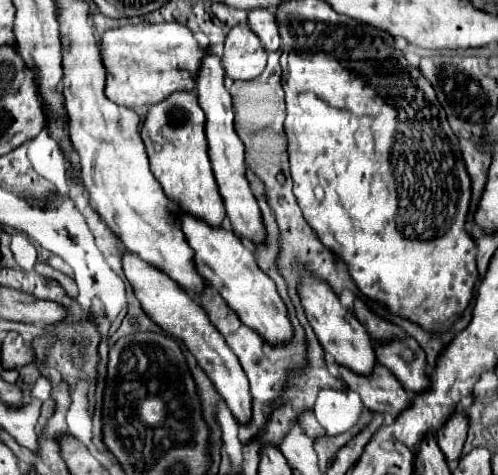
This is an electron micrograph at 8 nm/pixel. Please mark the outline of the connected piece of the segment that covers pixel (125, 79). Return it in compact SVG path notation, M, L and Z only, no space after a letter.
M179 23L109 29L103 37L99 37L99 47L107 69L107 97L117 105L131 109L161 103L175 91L193 91L197 87L201 61L207 55L207 47L201 47L193 31Z

